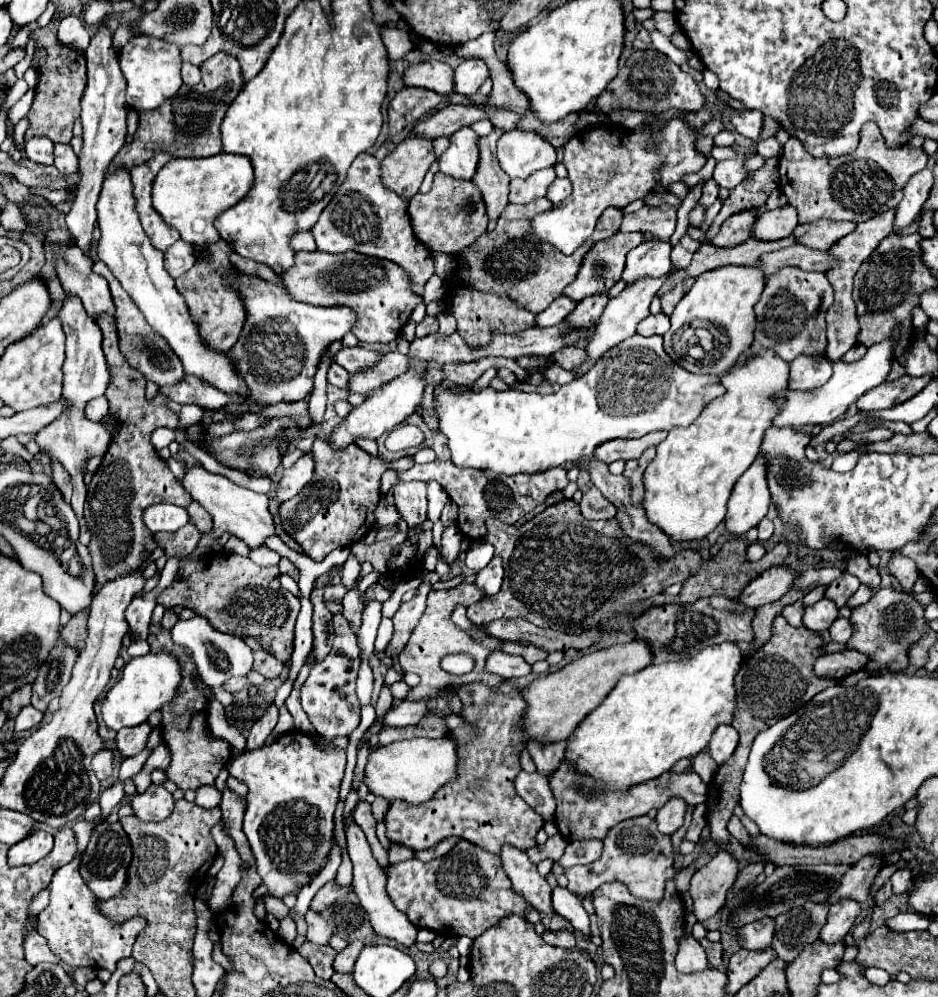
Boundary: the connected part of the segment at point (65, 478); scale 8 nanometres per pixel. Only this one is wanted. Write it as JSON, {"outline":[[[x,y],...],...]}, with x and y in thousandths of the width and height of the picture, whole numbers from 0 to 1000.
{"outline":[[[54,463],[57,467],[57,483],[59,487],[65,491],[69,504],[76,504],[76,477],[71,475],[71,471],[67,471],[67,467],[63,467],[63,463]]]}

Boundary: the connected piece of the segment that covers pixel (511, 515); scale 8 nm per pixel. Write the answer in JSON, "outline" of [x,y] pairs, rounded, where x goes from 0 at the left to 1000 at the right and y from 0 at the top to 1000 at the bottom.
{"outline":[[[464,461],[462,465],[447,465],[434,473],[428,473],[425,481],[466,481],[477,491],[479,499],[489,508],[489,520],[487,520],[489,532],[498,540],[511,542],[519,534],[517,530],[519,520],[530,520],[538,526],[551,526],[587,493],[600,491],[604,487],[604,473],[600,469],[592,469],[592,471],[579,473],[577,477],[575,475],[538,477],[528,473],[521,473],[521,477],[517,477],[515,471],[494,471],[485,465]]]}

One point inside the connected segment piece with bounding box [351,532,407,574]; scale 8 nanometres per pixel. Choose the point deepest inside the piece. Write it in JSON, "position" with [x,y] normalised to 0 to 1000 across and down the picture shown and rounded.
{"position":[404,556]}

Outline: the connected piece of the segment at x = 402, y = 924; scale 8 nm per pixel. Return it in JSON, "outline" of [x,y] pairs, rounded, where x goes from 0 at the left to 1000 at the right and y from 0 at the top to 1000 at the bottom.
{"outline":[[[376,814],[370,818],[368,822],[368,839],[370,839],[370,855],[372,855],[372,861],[376,865],[376,891],[385,903],[385,909],[391,913],[393,917],[393,923],[400,931],[402,937],[406,939],[413,939],[413,941],[419,941],[423,945],[428,945],[430,949],[438,949],[442,947],[442,939],[445,939],[445,931],[434,923],[434,919],[430,915],[425,915],[419,905],[415,903],[413,895],[410,895],[410,877],[406,875],[402,863],[398,861],[396,857],[396,851],[391,847],[391,841],[387,837],[387,832],[383,830],[383,826],[378,826],[378,820],[376,820]]]}

